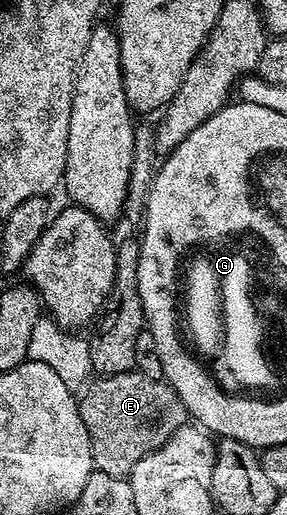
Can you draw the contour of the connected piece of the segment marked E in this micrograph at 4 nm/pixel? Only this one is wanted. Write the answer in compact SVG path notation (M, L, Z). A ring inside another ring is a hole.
M136 370L114 376L101 376L95 380L84 389L85 397L81 396L79 400L83 426L87 426L87 438L91 438L93 467L103 474L128 477L133 468L143 462L143 458L147 458L147 454L159 450L159 446L163 446L163 442L167 442L167 438L171 438L175 430L186 427L185 407L172 386L164 380L147 378Z

